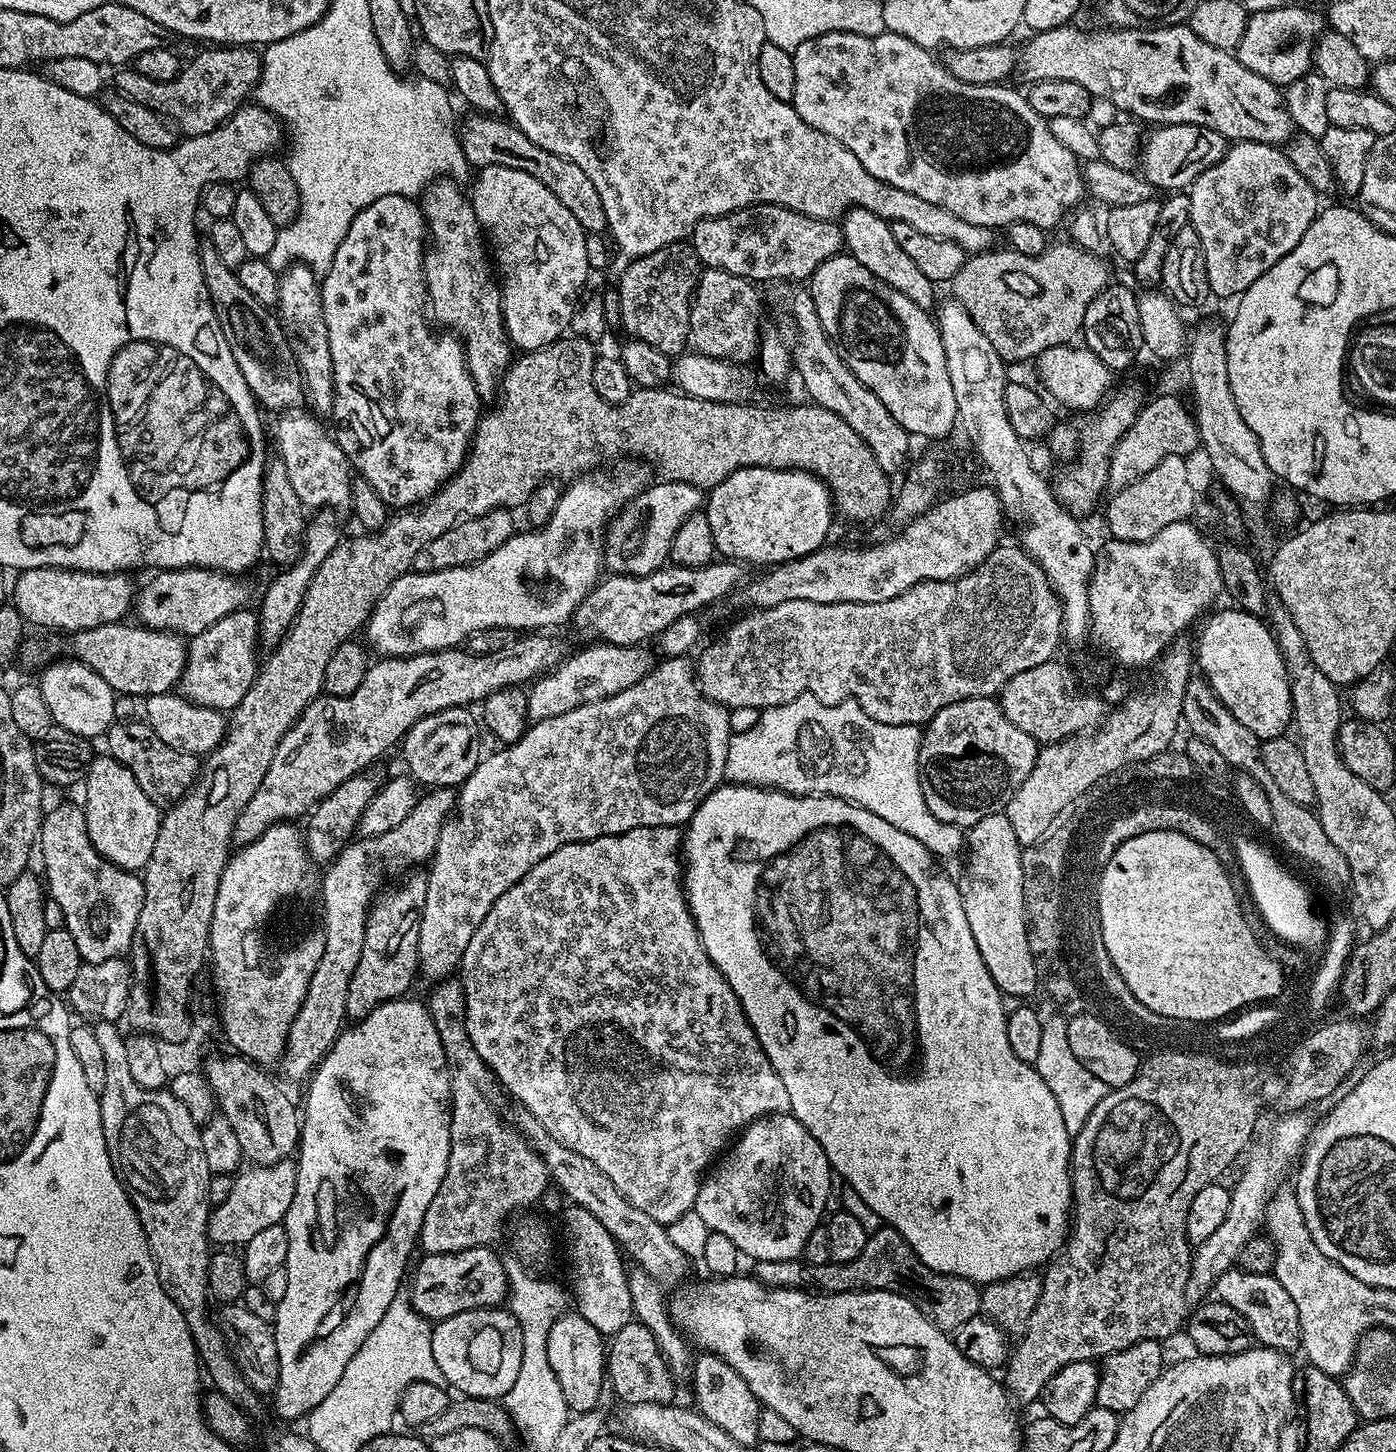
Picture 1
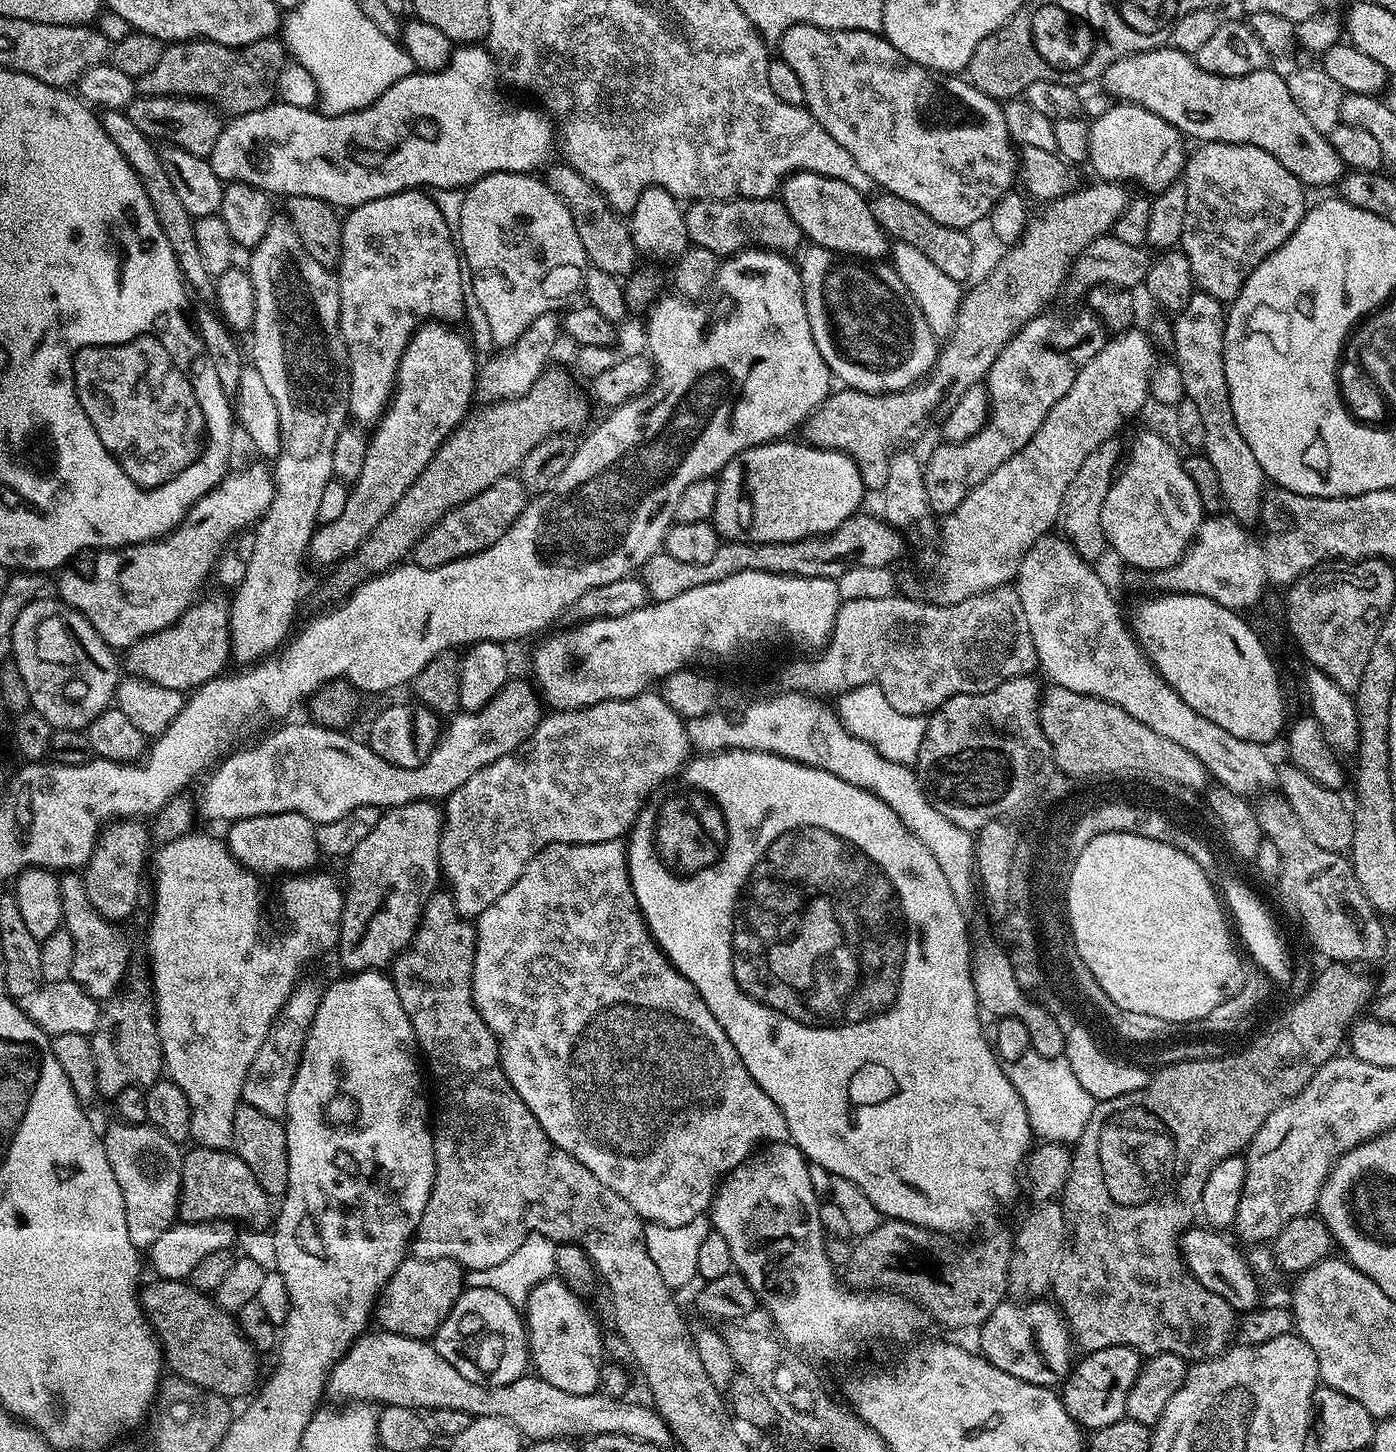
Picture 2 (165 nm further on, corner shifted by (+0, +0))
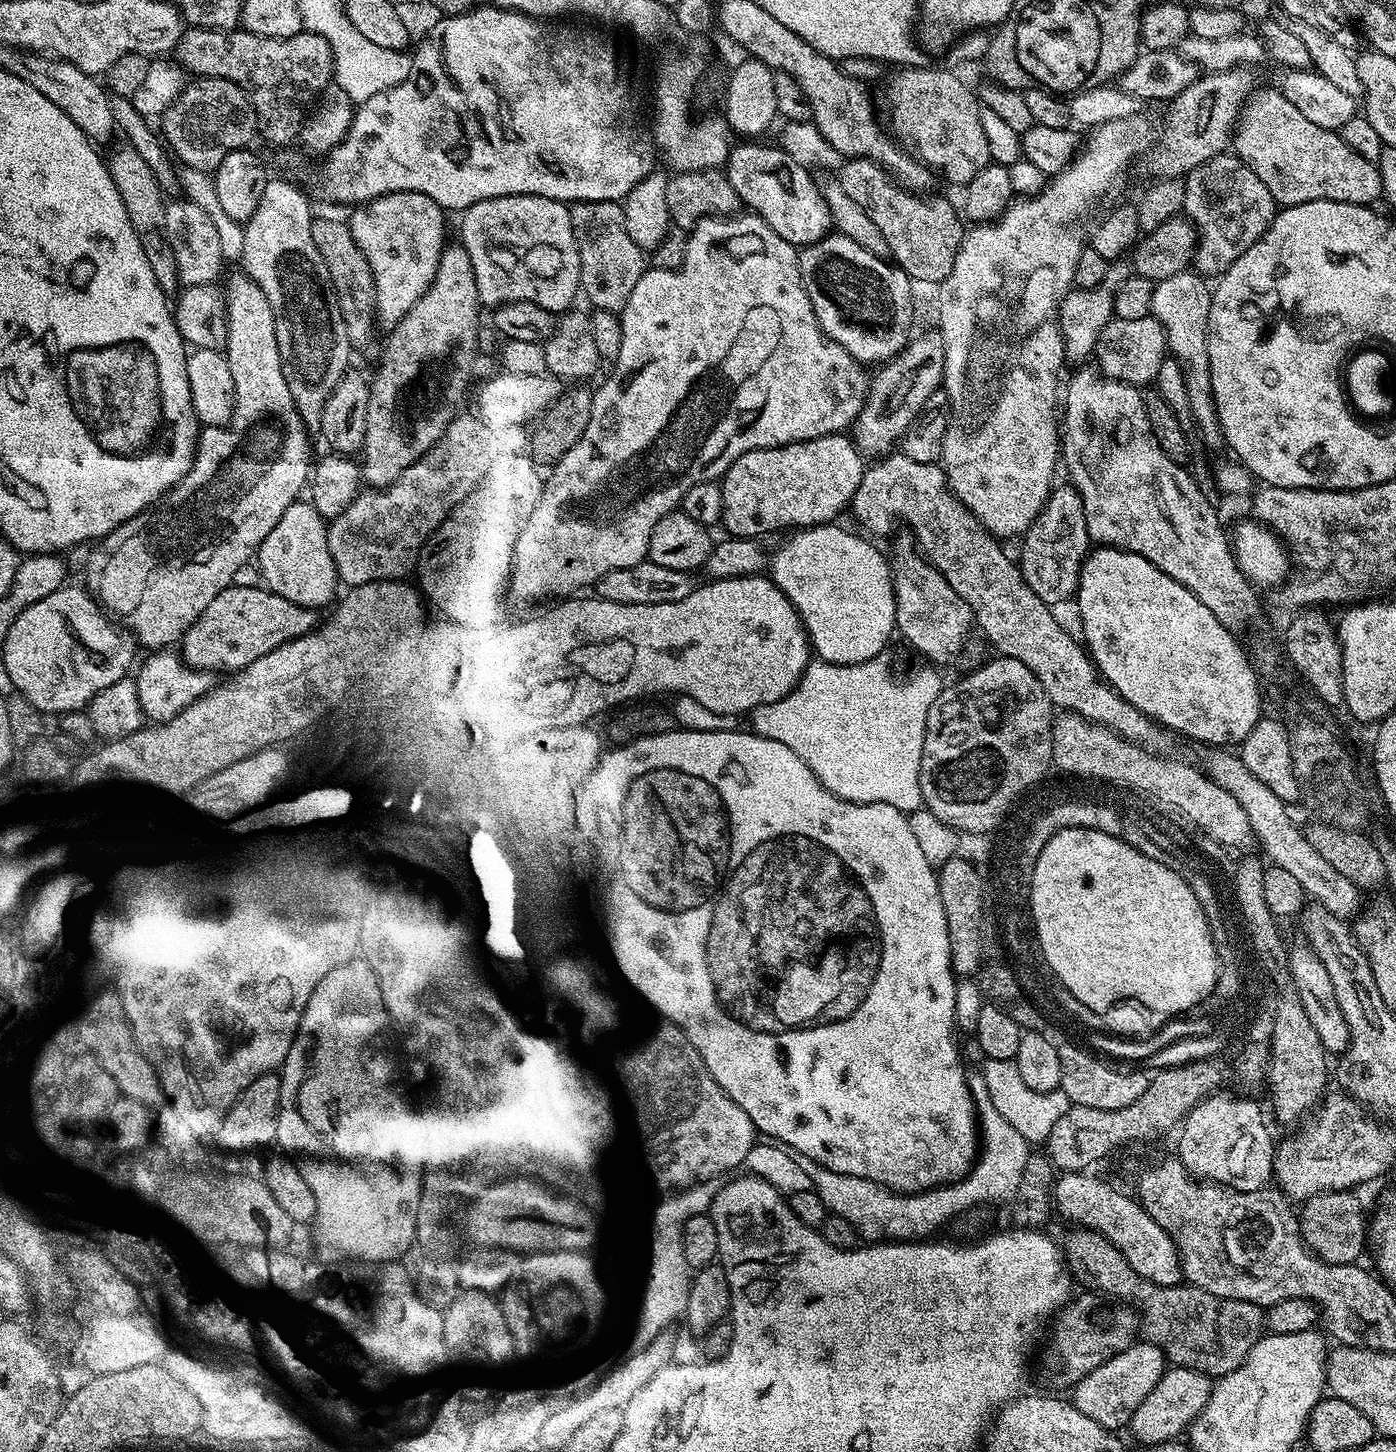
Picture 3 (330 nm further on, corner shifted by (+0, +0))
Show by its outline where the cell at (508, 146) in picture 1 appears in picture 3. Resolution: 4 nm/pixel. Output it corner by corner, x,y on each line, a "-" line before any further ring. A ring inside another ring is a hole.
577,200
569,207
576,245
580,251
580,286
593,309
623,313
626,302
646,270
646,252
631,238
623,203
615,200
586,202

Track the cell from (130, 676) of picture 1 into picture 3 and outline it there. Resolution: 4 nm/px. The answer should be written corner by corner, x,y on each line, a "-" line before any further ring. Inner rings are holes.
233,583
221,589
202,614
184,631
182,651
185,663
201,670
239,670
271,648
293,636
313,631
317,614
311,607
287,601
267,586

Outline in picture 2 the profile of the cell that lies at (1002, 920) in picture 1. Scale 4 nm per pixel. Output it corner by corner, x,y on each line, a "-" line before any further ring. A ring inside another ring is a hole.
981,945
973,955
972,981
981,1011
987,1015
990,1013
997,1019
1016,1017
1025,1023
1030,1030
1031,1051
1042,1054
1043,1057
1063,1055
1066,1034
1043,1005
1028,1000
1027,993
1017,981
1009,953
992,945

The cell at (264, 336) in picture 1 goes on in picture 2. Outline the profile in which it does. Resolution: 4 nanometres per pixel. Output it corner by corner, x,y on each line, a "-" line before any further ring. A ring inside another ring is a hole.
105,111
102,123
106,134
110,134
110,139
114,141
114,146
122,150
126,162
130,162
132,169
140,175
140,181
146,190
146,198
150,198
150,204
154,206
154,214
158,214
158,224
162,226
162,234
166,234
170,242
170,250
174,250
174,258
178,262
180,273
184,276
185,285
195,295
197,292
204,302
211,301
214,296
214,278
210,270
206,270
206,262
202,262
202,253
198,250
198,241
194,235
195,219
188,213
186,206
182,206
182,201
178,199
178,193
174,191
170,177
166,175
166,170
162,170
157,145
149,140
146,134
142,134
142,130
134,126
134,122
130,122
127,111

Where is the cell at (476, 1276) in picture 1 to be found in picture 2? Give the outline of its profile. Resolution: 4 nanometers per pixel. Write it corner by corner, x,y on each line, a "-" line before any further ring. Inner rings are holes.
405,1257
381,1292
374,1309
379,1327
400,1336
431,1339
464,1293
465,1275
465,1269
453,1260

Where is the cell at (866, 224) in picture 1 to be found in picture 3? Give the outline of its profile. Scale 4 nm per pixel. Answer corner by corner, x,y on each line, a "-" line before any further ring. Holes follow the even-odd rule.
760,142
737,143
733,147
726,165
726,175
730,186
740,195
741,201
748,204
753,213
761,216
786,242
794,246
807,246
818,242
833,231
834,223
830,206
826,202
821,185
816,184
813,174
807,167
799,165
780,146
771,148

